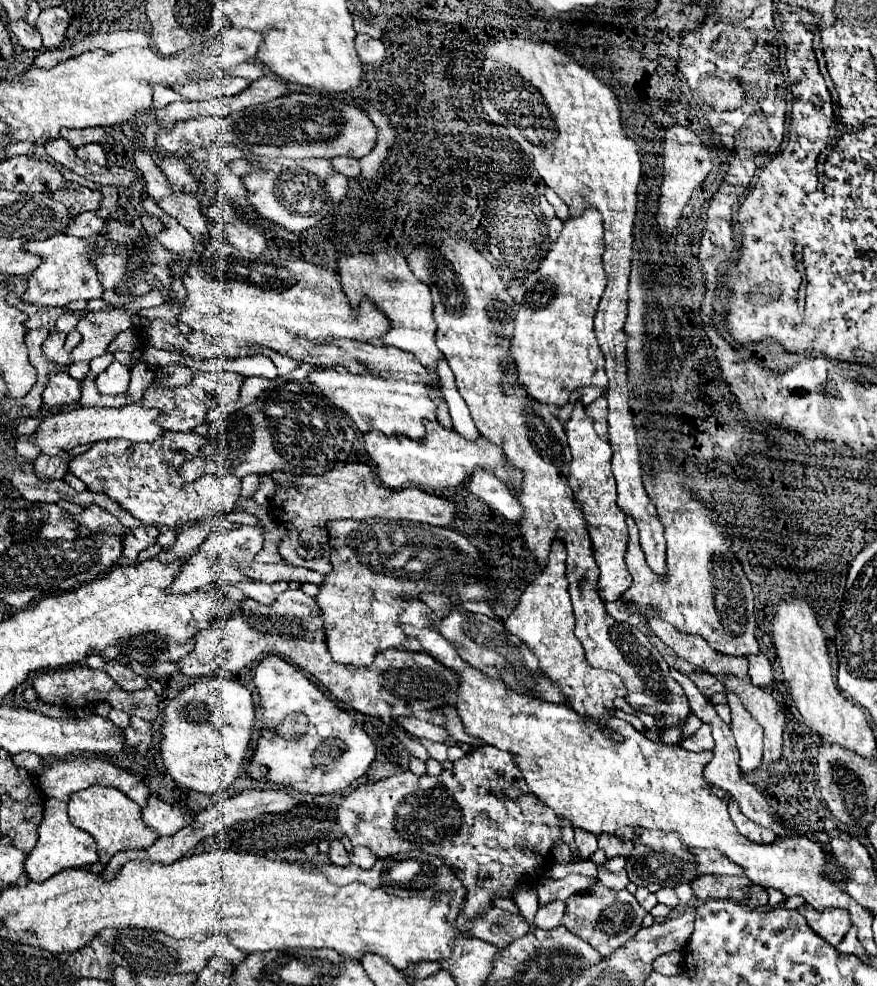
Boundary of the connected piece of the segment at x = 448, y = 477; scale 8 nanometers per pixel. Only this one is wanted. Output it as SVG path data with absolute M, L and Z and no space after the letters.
M425 420L425 428L427 428L427 436L421 442L413 442L411 438L405 438L405 436L389 438L379 430L371 430L365 434L365 448L373 464L377 466L377 474L385 486L393 490L403 486L457 488L457 486L463 486L477 468L483 468L495 474L509 488L511 496L517 496L521 486L521 476L519 476L519 470L507 460L501 446L489 442L485 436L467 440L457 430L445 428L439 422Z

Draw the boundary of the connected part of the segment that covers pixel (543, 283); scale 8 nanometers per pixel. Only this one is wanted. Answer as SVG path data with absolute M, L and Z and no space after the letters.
M593 206L577 218L567 218L557 242L533 274L513 288L519 306L511 340L519 382L539 402L565 406L575 388L607 388L605 354L595 336L593 318L605 290L602 257L605 250L603 216Z

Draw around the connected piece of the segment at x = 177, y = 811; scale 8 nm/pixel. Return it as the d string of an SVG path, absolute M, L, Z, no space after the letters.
M149 796L147 806L141 810L141 814L143 822L159 836L173 836L175 832L193 822L193 818L185 814L179 806L171 806L157 796Z

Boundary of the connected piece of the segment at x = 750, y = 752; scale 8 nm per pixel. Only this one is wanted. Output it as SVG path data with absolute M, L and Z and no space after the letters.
M729 690L727 694L729 708L731 708L731 730L737 740L737 748L741 754L739 766L741 772L751 772L761 766L761 756L763 756L763 730L761 726L751 718L751 714L745 710L741 704L739 696Z

